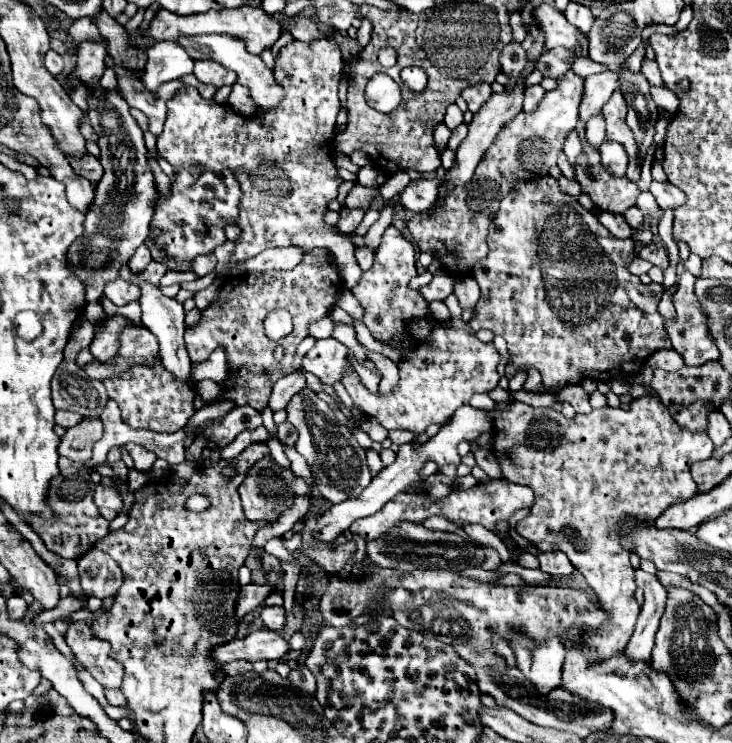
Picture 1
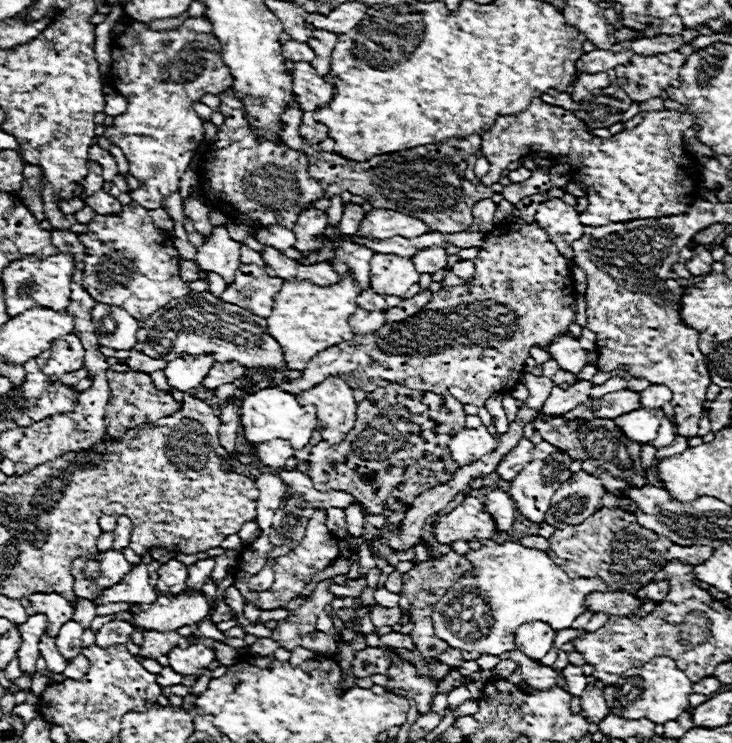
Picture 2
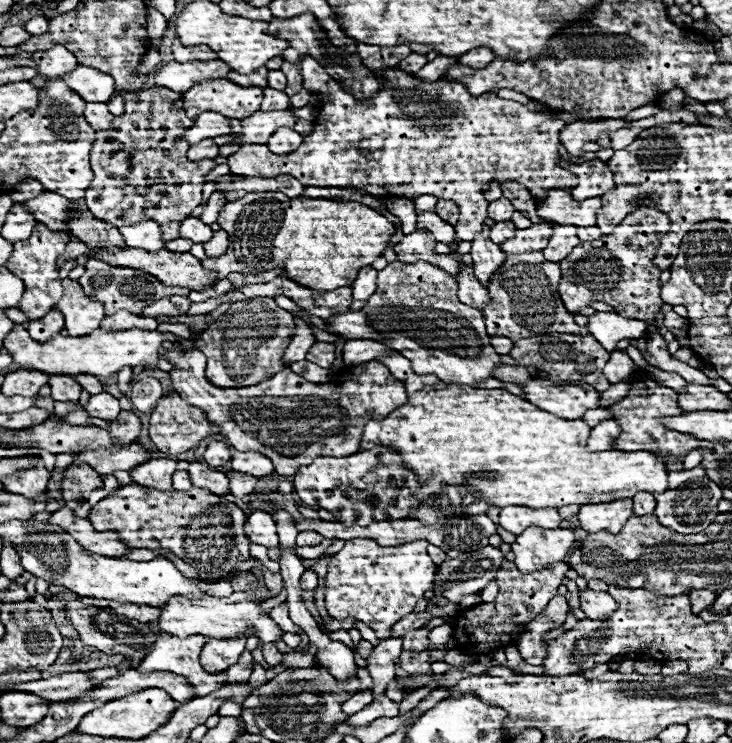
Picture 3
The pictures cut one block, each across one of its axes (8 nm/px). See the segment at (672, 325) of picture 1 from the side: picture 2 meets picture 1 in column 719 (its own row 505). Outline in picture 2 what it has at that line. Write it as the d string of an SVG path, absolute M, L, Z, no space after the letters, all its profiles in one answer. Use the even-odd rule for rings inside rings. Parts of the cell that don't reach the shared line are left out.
M352 504L344 508L344 518L346 518L346 530L352 540L358 540L364 536L364 514L358 504Z

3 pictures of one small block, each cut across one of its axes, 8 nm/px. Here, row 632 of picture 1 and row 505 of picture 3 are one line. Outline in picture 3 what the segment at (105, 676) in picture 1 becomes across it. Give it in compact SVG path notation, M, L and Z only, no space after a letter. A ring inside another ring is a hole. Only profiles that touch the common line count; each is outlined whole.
M73 461L64 472L64 482L62 482L62 498L66 506L78 516L78 518L88 518L90 516L90 504L88 498L94 490L104 488L100 474L94 472L86 464L76 464Z

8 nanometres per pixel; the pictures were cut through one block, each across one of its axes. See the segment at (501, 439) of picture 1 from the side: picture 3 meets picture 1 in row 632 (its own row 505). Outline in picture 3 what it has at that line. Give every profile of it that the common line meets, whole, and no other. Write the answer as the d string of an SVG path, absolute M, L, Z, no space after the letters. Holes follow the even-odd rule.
M630 498L604 502L600 506L582 506L578 512L580 526L586 532L606 530L610 534L618 534L630 516L632 516L632 500Z

